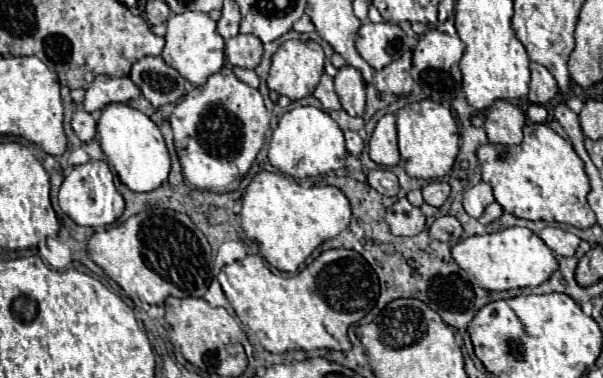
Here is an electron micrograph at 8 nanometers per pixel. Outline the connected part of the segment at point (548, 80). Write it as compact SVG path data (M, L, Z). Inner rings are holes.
M531 63L531 83L529 83L529 101L537 105L547 105L557 95L557 81L553 75L539 63Z

